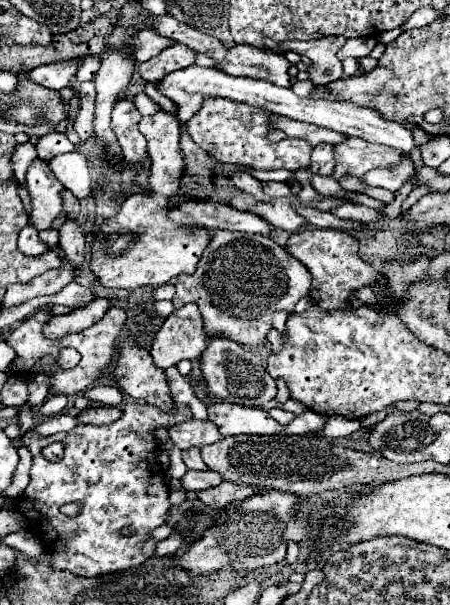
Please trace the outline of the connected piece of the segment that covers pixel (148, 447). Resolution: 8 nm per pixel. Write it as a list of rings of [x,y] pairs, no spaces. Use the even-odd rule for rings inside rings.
[[[122,402],[120,404],[122,416],[108,424],[108,426],[94,426],[94,424],[78,424],[70,432],[60,432],[48,437],[38,436],[30,430],[23,436],[26,448],[32,452],[32,468],[30,468],[30,484],[26,486],[24,494],[16,500],[18,512],[22,512],[30,524],[30,532],[38,534],[40,542],[44,544],[46,552],[54,552],[54,570],[68,570],[76,576],[108,576],[116,572],[124,572],[128,568],[136,568],[146,558],[152,558],[156,552],[156,540],[152,540],[150,532],[162,526],[168,520],[168,482],[164,476],[162,466],[156,460],[158,444],[154,430],[170,428],[174,424],[192,420],[192,410],[188,404],[174,404],[172,410],[162,412],[148,404],[136,402]],[[52,442],[64,444],[64,456],[60,462],[50,462],[42,456],[42,448]],[[66,502],[80,502],[84,504],[84,514],[76,518],[68,518],[60,514],[60,506]],[[124,526],[134,526],[134,536],[122,536],[120,530]]]

